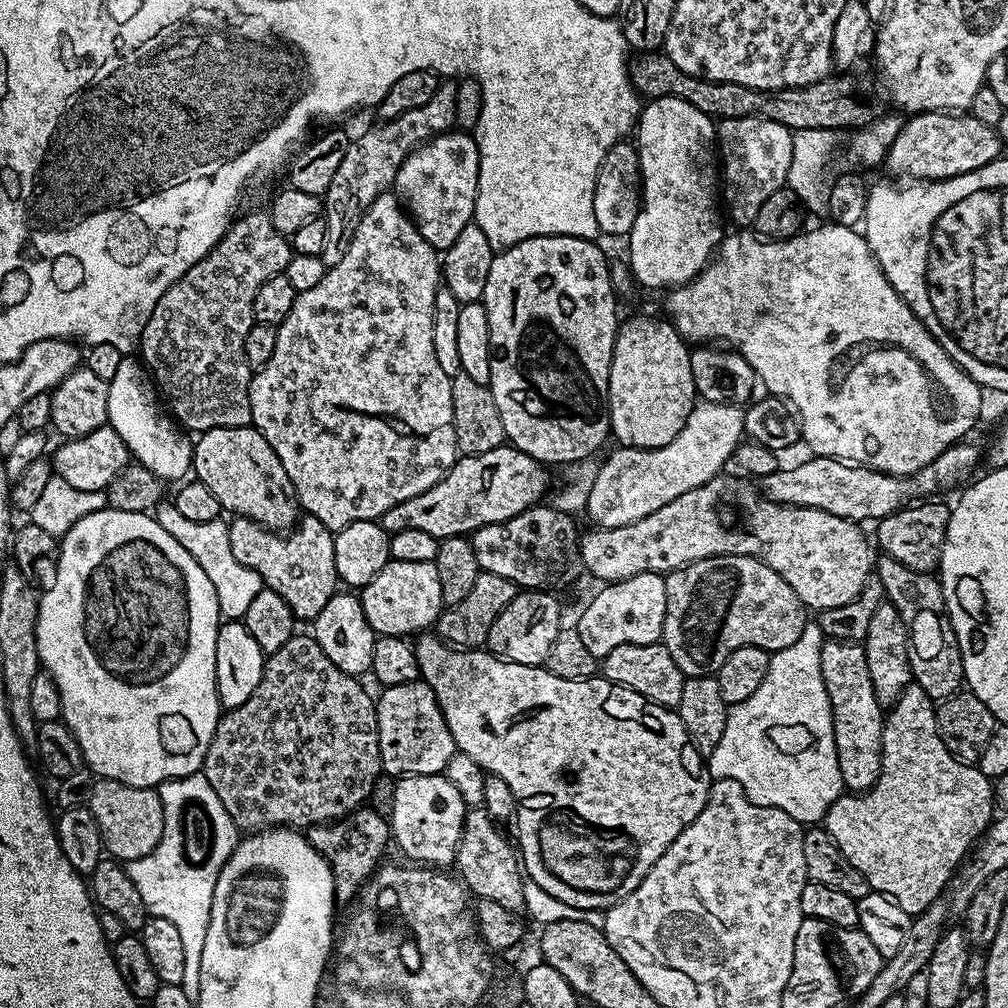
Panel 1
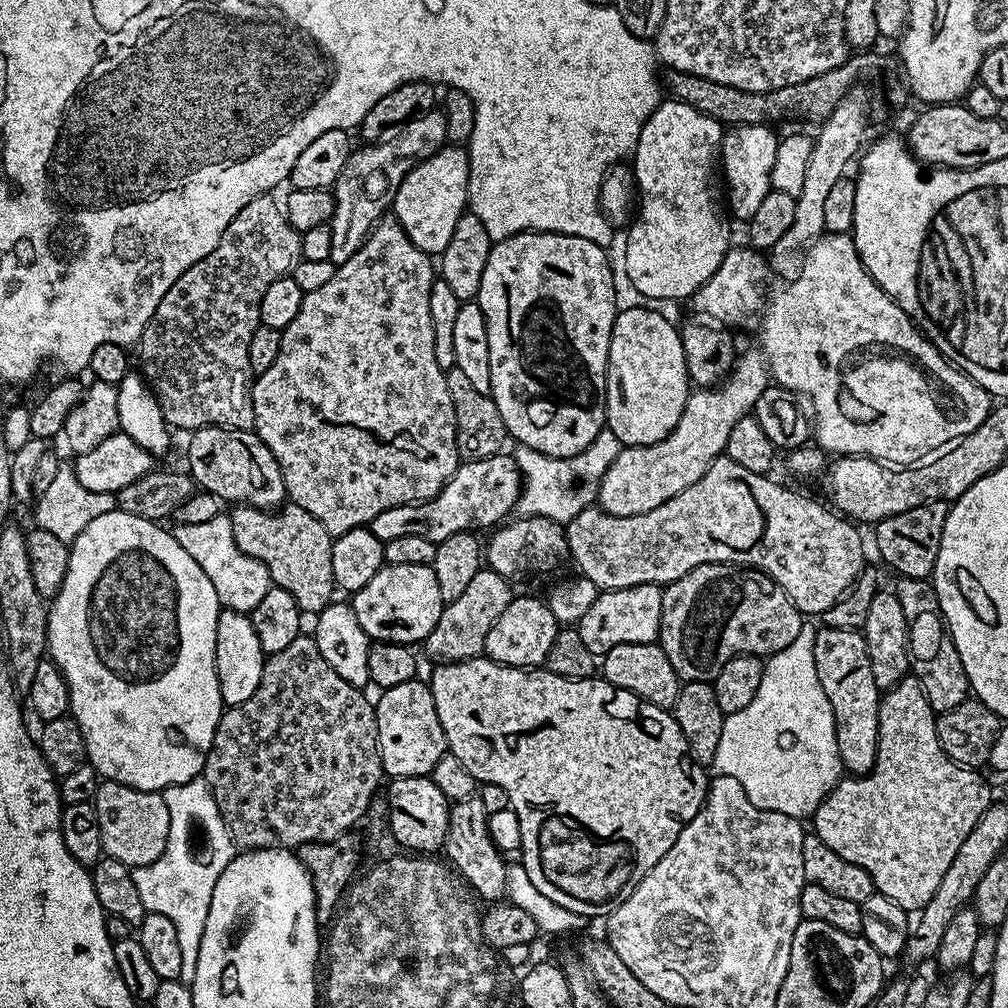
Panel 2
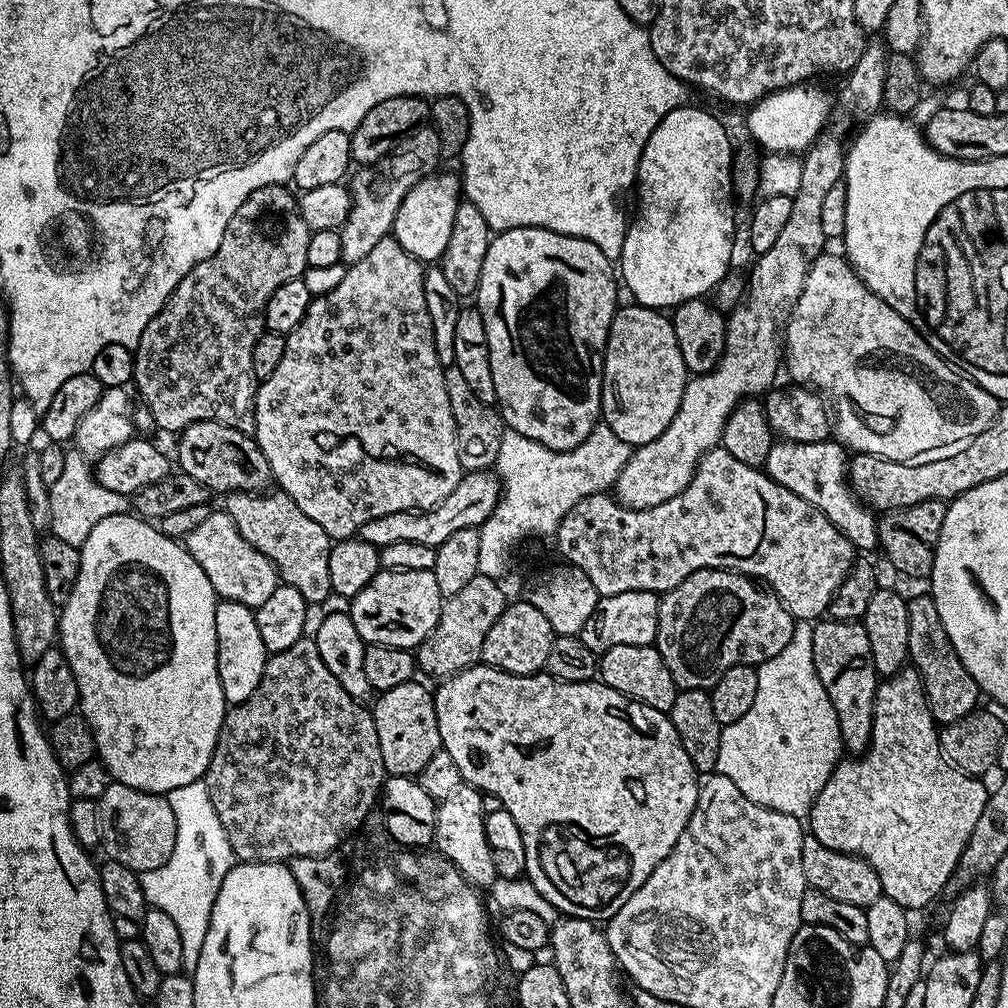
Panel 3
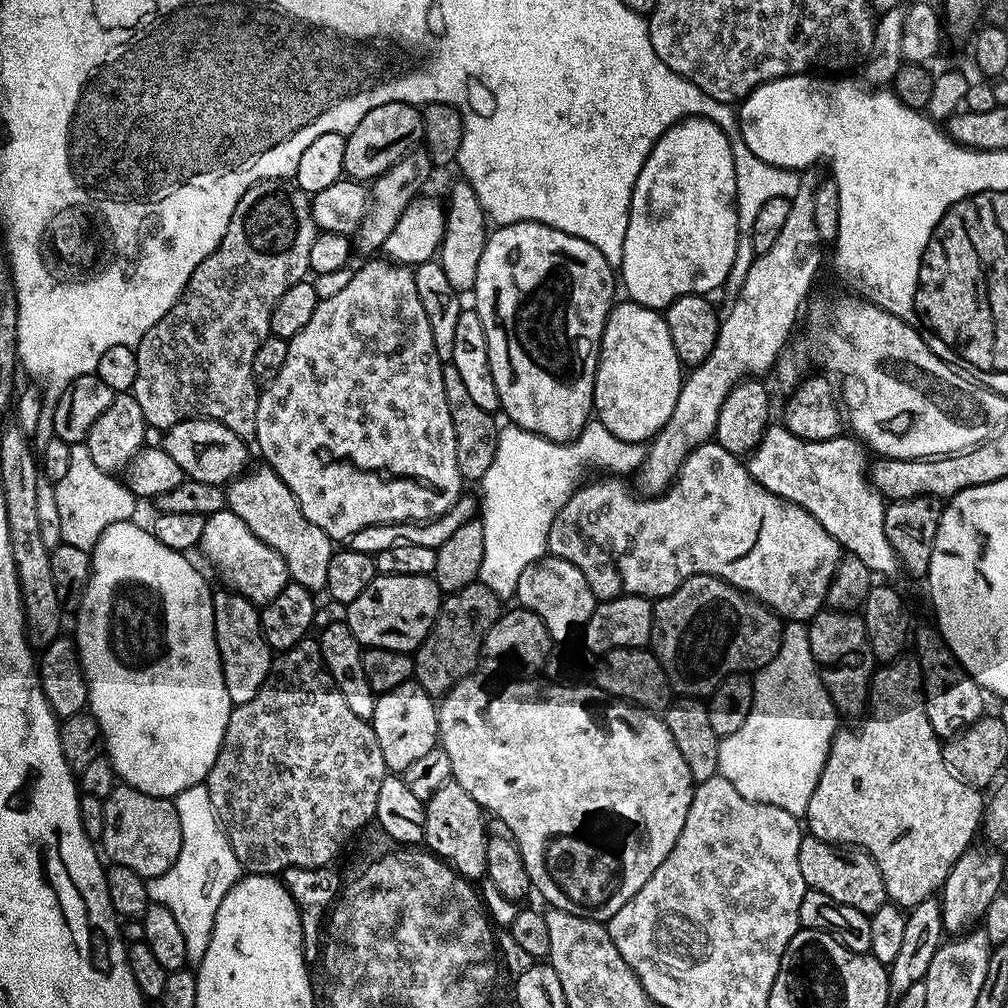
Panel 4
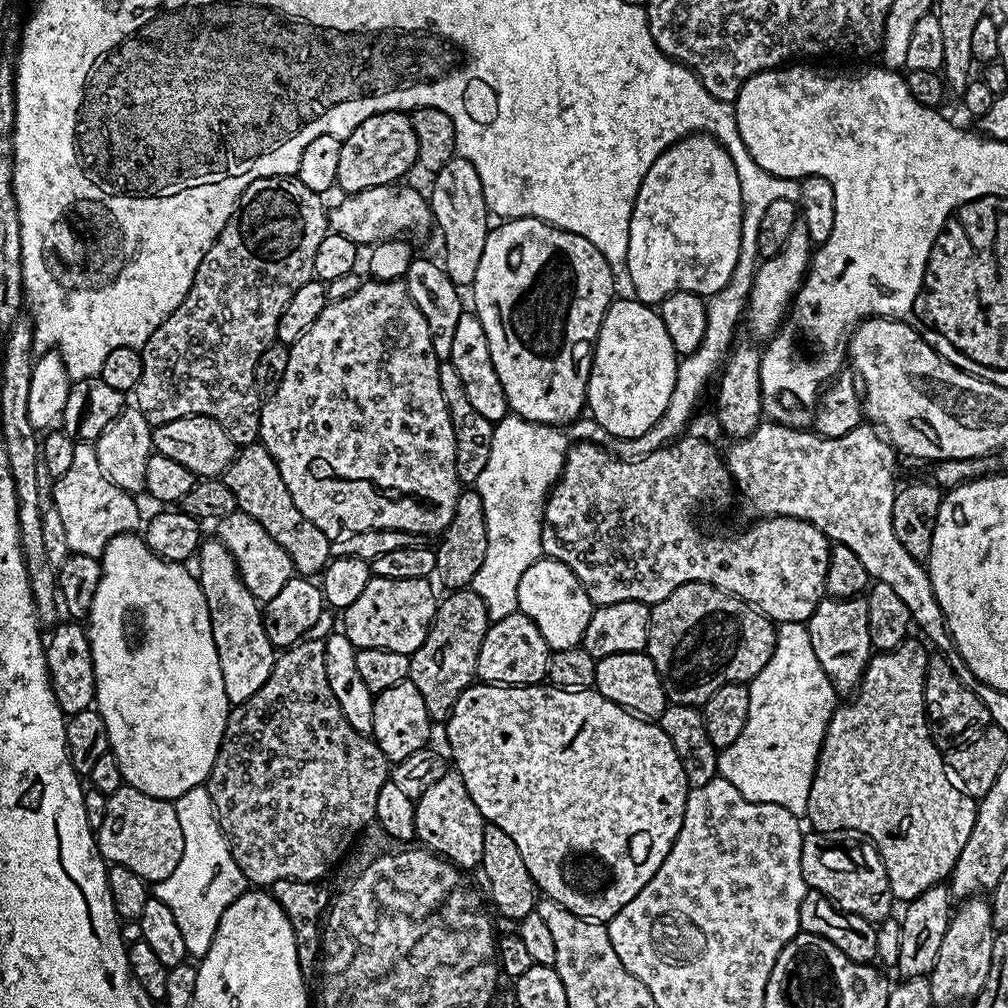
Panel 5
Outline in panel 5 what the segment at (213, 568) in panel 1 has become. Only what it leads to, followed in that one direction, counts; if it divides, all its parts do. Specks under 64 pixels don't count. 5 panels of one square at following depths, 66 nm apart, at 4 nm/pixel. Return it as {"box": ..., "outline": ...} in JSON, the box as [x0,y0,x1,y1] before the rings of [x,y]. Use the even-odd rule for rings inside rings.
{"box":[215,510,294,602],"outline":[[[238,510],[218,521],[215,528],[215,535],[224,543],[226,550],[230,550],[234,558],[246,590],[250,590],[250,594],[257,602],[266,602],[274,598],[274,594],[279,594],[282,586],[286,586],[286,582],[292,580],[294,569],[290,554],[286,554],[286,550],[282,550],[282,546],[278,546],[278,542],[274,542],[270,534],[266,534],[266,526],[254,522],[250,514]]]}

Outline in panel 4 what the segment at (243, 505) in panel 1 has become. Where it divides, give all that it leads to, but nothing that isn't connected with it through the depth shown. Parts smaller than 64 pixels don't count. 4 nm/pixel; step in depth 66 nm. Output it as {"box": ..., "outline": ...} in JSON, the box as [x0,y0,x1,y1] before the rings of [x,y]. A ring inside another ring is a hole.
{"box":[162,420,249,486],"outline":[[[183,420],[167,429],[163,436],[162,446],[166,454],[170,454],[170,458],[182,466],[187,479],[224,486],[243,476],[249,467],[249,445],[241,436],[234,434],[234,430],[222,426],[217,420]]]}

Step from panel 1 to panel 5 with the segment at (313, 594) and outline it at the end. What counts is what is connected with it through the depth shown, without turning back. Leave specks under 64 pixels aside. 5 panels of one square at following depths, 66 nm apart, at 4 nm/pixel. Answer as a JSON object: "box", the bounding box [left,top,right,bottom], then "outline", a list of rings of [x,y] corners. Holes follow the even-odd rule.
{"box":[222,442,332,578],"outline":[[[259,442],[243,445],[228,463],[228,469],[223,472],[222,478],[234,493],[237,509],[250,514],[254,522],[266,526],[266,534],[270,534],[270,538],[274,538],[274,542],[278,542],[278,546],[282,546],[282,550],[290,554],[292,567],[299,575],[305,578],[316,578],[323,573],[324,567],[332,556],[332,541],[326,534],[322,534],[322,530],[318,530],[318,526],[314,526],[314,522],[310,522],[310,518],[303,516],[298,506],[294,506],[294,498],[290,498],[290,490],[286,490],[286,482],[282,482],[282,474],[278,474],[278,466],[274,458],[270,458],[270,450],[266,450]]]}

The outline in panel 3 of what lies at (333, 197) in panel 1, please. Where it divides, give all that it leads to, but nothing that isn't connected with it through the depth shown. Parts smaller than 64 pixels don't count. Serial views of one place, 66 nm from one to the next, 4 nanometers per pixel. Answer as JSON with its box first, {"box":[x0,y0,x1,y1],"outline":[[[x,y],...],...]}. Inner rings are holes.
{"box":[338,126,442,266],"outline":[[[421,126],[413,128],[410,135],[401,139],[398,147],[384,159],[376,164],[357,167],[351,173],[350,214],[338,229],[341,264],[347,266],[362,262],[362,258],[366,258],[366,254],[370,254],[370,250],[374,250],[374,246],[378,246],[382,238],[389,236],[394,226],[394,218],[398,214],[398,206],[402,206],[402,198],[406,198],[408,191],[424,176],[433,175],[441,167],[440,160],[442,161],[440,139],[435,128]]]}

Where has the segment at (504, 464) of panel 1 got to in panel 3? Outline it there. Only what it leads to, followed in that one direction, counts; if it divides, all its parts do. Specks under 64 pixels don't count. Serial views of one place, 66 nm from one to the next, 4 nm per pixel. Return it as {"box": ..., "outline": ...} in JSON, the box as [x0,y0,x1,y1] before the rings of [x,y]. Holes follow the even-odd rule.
{"box":[359,471,500,549],"outline":[[[495,471],[464,472],[458,486],[437,508],[417,510],[415,512],[399,512],[385,514],[382,518],[374,518],[374,522],[366,522],[359,530],[359,539],[370,542],[374,547],[382,549],[394,542],[422,542],[422,546],[437,548],[450,534],[463,528],[479,528],[490,518],[494,506],[500,501],[500,477]]]}

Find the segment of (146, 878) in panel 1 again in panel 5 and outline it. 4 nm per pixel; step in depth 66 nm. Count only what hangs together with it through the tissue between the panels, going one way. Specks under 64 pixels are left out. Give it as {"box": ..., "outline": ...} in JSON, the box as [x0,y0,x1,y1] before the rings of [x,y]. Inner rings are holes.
{"box":[150,787,246,958],"outline":[[[207,787],[186,790],[186,794],[182,794],[174,803],[184,835],[182,858],[178,858],[174,874],[170,874],[170,878],[155,881],[150,892],[155,899],[170,906],[174,919],[178,921],[182,939],[186,941],[189,957],[199,958],[210,950],[210,942],[214,942],[222,914],[226,914],[230,902],[245,892],[246,881],[238,862],[234,862],[228,839],[220,829],[220,821],[216,819]]]}

